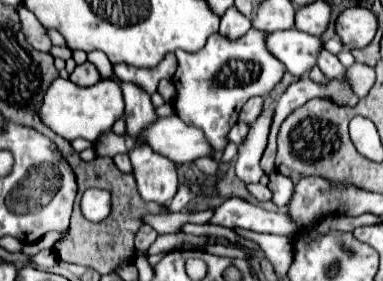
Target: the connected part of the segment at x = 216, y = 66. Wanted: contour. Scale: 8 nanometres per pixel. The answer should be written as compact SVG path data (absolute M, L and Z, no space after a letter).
M215 32L211 38L207 38L207 44L199 52L191 54L185 50L175 50L175 56L179 66L177 66L177 78L173 76L173 84L177 82L177 98L173 100L173 108L177 106L177 116L185 124L203 130L207 142L217 152L223 152L223 148L227 146L225 140L227 132L231 130L231 126L237 124L237 114L241 112L243 104L253 96L269 94L285 74L283 64L265 48L265 32L247 32L239 40L227 40L225 36Z

